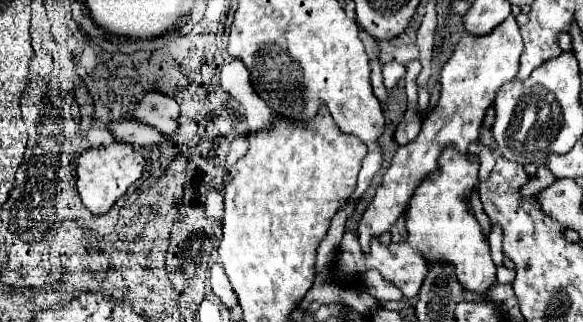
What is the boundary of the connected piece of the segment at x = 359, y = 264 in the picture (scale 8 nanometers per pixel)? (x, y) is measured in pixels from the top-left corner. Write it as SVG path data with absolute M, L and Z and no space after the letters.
M446 147L438 157L438 171L430 173L414 191L406 211L408 239L402 243L383 245L372 243L370 253L362 253L356 233L344 233L340 247L336 249L336 281L346 281L346 273L366 273L378 269L384 279L398 285L408 299L416 299L422 283L428 275L430 263L454 265L456 281L460 287L480 299L488 299L488 289L496 285L496 265L490 257L490 243L480 229L480 223L470 211L470 195L478 185L478 161L472 161L466 153L454 147Z

